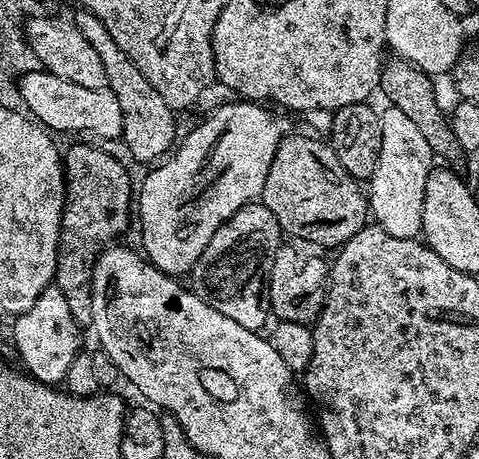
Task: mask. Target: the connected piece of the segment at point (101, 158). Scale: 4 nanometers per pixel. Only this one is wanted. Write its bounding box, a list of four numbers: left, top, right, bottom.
[55,146,135,326]

